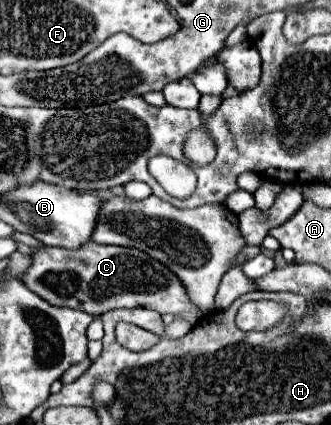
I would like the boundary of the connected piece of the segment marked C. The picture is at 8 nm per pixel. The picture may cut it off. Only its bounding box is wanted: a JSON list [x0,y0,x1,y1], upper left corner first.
[21,241,201,325]

